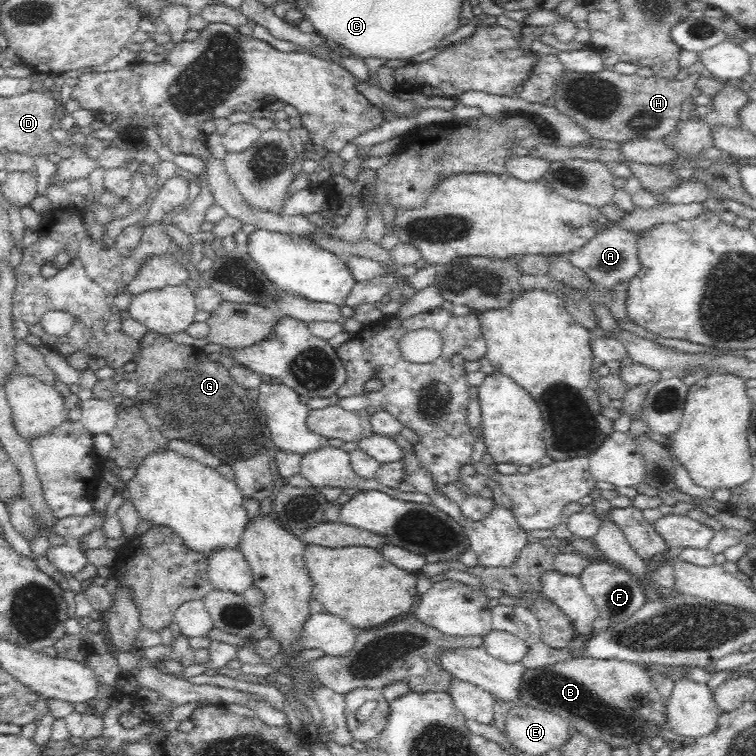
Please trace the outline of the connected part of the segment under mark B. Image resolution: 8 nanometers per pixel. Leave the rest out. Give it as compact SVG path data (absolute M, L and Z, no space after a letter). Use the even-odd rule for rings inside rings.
M577 654L570 660L545 666L540 670L525 670L520 704L550 710L567 721L572 720L577 730L591 741L600 740L613 749L629 750L632 746L638 749L642 740L650 742L656 735L667 741L664 733L661 733L661 726L667 722L666 698L660 695L652 676L648 675L643 665L636 662L605 661Z

